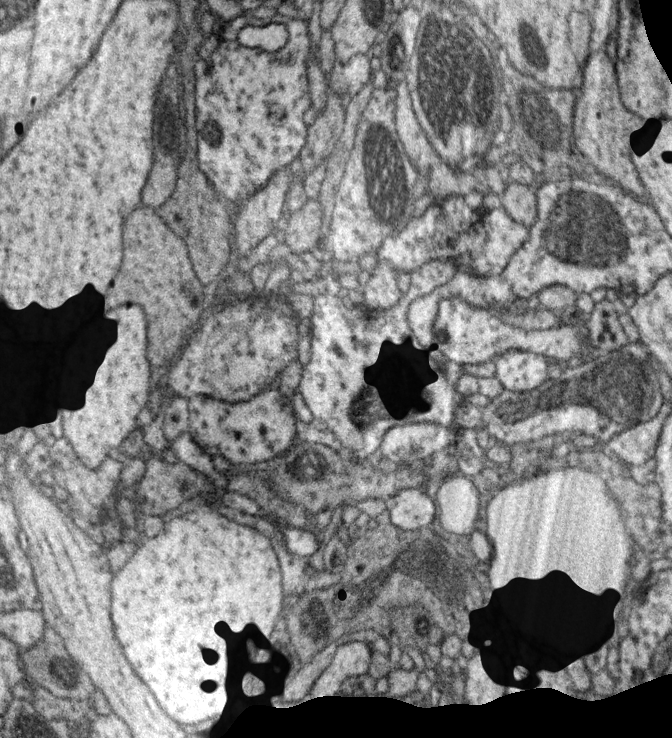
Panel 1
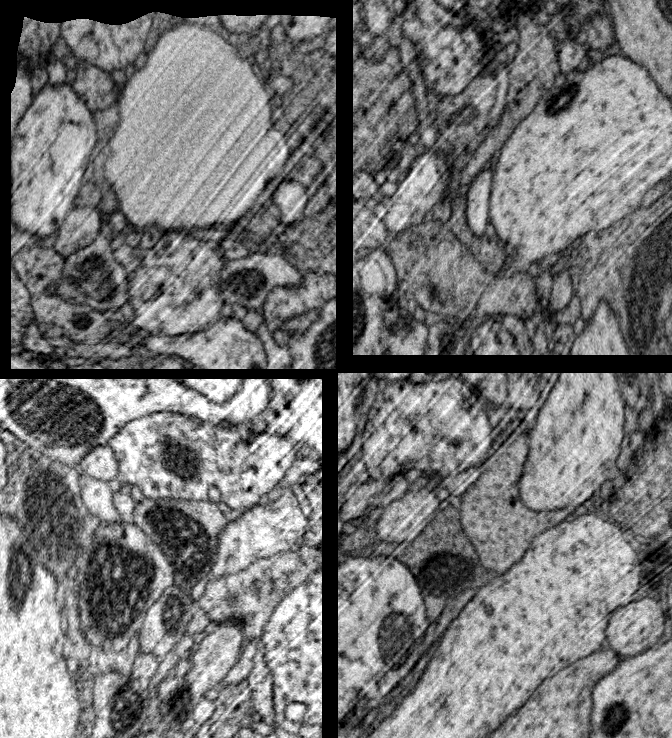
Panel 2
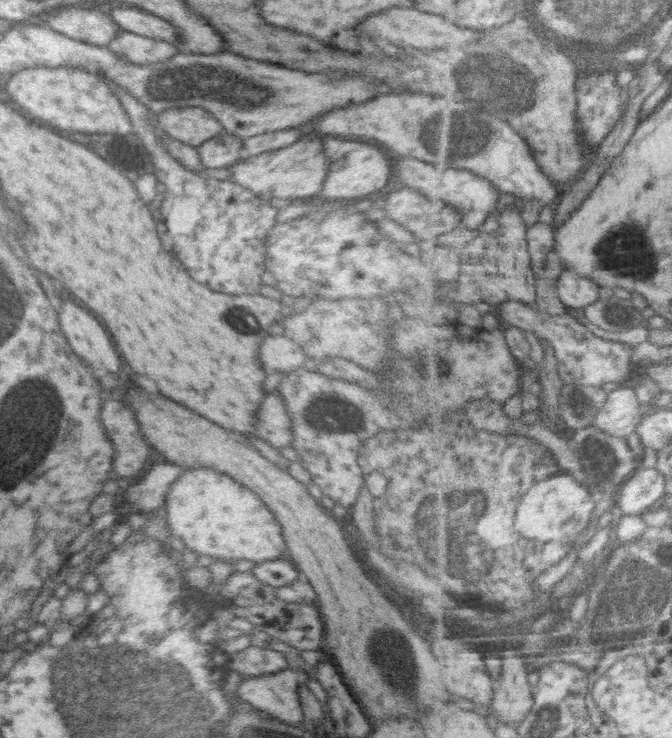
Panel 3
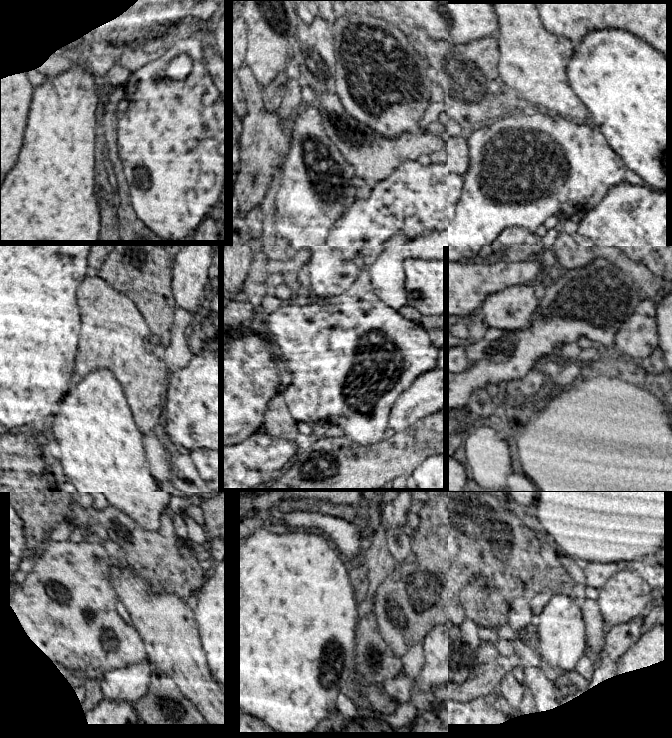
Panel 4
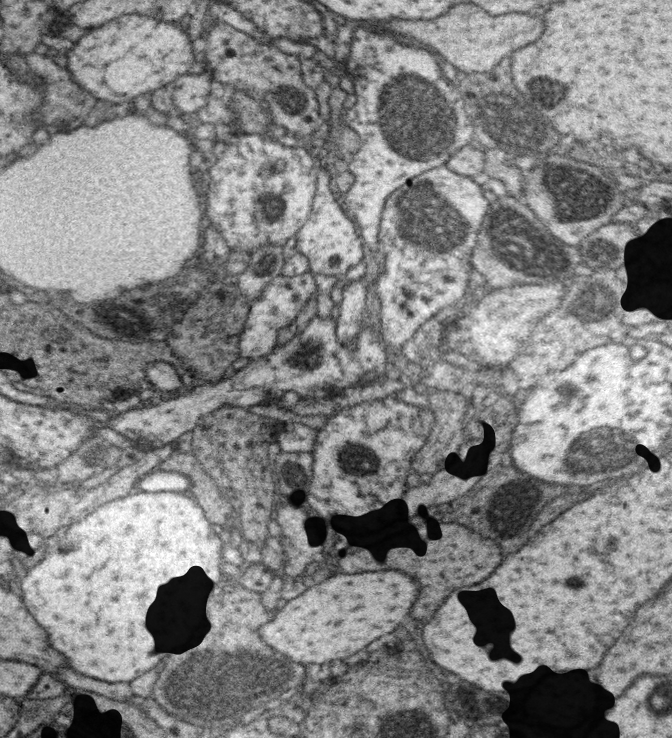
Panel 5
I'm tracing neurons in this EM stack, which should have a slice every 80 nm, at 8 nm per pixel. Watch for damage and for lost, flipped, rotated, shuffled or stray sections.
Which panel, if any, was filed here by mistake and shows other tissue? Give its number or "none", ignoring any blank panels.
3

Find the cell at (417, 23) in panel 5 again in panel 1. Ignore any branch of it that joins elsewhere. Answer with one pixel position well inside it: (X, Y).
(603, 127)

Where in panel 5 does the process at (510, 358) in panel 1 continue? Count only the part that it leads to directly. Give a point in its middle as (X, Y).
(261, 192)

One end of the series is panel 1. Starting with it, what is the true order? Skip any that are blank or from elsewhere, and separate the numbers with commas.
1, 4, 2, 5

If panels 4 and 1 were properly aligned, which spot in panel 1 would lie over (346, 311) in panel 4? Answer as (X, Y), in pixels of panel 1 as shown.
(382, 331)

